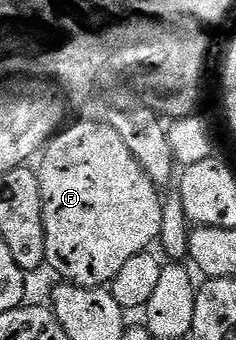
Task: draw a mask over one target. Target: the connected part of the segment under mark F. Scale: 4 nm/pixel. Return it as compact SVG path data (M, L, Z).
M83 120L80 124L67 126L51 136L37 160L45 226L45 264L63 276L59 278L68 284L101 288L117 278L121 266L125 266L133 254L148 251L151 243L154 245L160 239L163 196L109 123Z

